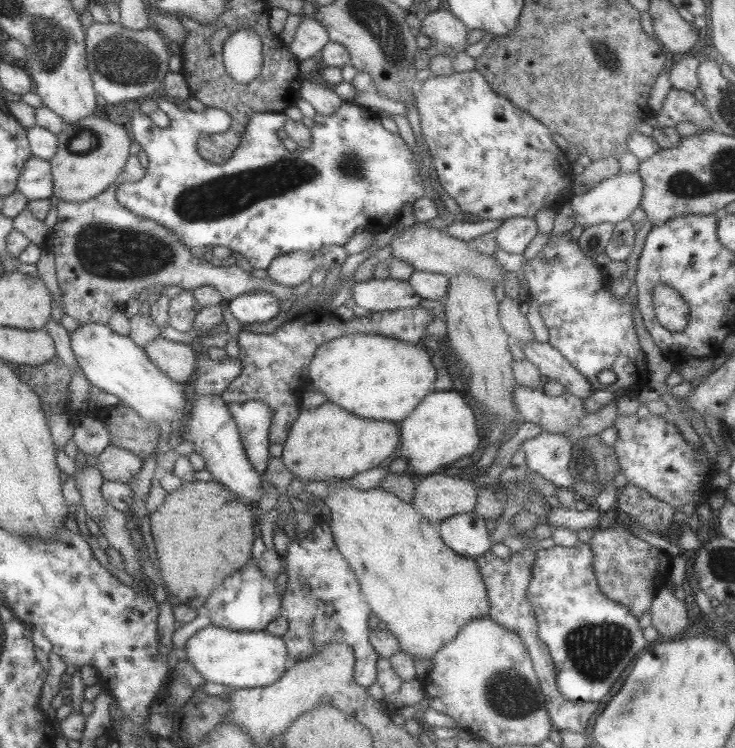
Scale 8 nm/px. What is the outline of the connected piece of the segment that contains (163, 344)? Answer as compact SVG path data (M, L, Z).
M159 336L143 346L146 356L168 378L188 384L188 376L196 368L197 349L192 345L172 341Z

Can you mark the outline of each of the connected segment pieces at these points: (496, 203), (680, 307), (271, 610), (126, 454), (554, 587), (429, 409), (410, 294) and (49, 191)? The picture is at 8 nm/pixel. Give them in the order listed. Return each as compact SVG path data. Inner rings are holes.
M476 70L432 76L417 87L415 98L422 135L433 156L439 181L464 213L476 214L483 220L535 218L539 210L559 208L574 196L573 160L552 140L552 132L505 96L496 94Z
M658 284L652 292L654 312L657 321L670 330L670 332L682 332L689 321L689 304L680 293L671 286Z
M250 560L246 568L240 568L211 590L210 597L205 600L203 612L217 627L235 631L264 630L273 618L279 616L284 600L284 596L277 593L275 581L276 579L265 576L256 562Z
M108 445L94 462L105 480L130 484L142 470L142 461L140 456L125 448Z
M582 542L572 548L556 545L553 548L539 548L532 580L526 593L538 621L540 638L548 647L556 665L558 688L571 701L598 702L608 694L616 682L616 676L620 676L620 672L624 672L624 668L634 662L649 645L643 635L643 629L638 625L639 618L632 615L628 608L606 598L600 592L592 568L592 555L590 545Z
M434 391L424 400L418 404L418 408L401 421L399 424L399 433L402 443L400 446L401 456L406 458L408 465L412 466L412 470L416 474L433 475L441 466L454 466L458 460L464 457L470 457L471 454L476 452L476 448L482 442L480 436L480 428L478 428L478 420L476 414L472 410L472 406L466 402L466 398L459 394L457 391Z
M372 277L364 282L355 282L351 286L353 298L362 308L380 313L396 309L420 307L420 300L408 281L388 277Z
M32 155L20 172L17 190L29 201L50 199L53 195L53 178L49 161Z

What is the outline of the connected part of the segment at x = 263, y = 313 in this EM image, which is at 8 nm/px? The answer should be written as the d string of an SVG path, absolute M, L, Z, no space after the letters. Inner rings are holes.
M255 290L237 296L226 305L242 324L256 324L276 317L281 311L280 302L271 292Z

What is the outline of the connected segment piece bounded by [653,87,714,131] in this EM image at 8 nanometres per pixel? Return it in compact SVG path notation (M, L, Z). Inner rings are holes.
M674 87L663 100L662 108L653 116L657 127L674 128L680 122L692 122L700 126L700 130L708 131L714 124L704 103L698 102L693 93Z

